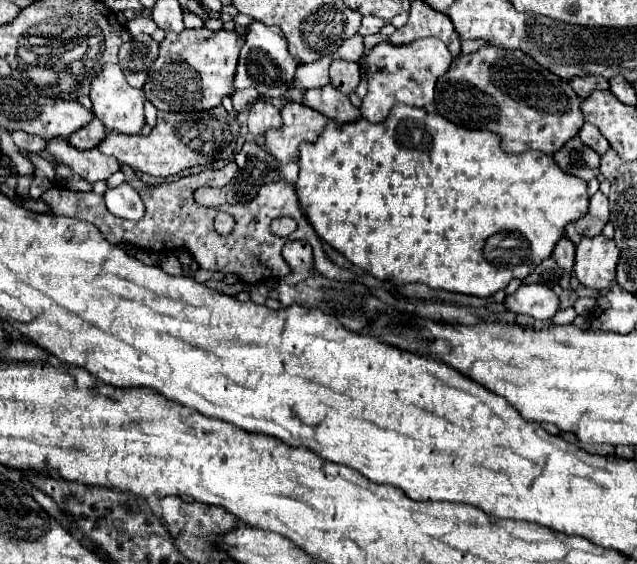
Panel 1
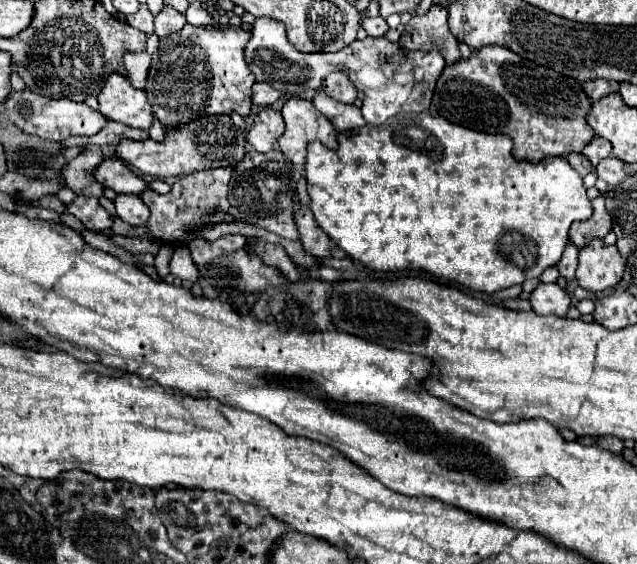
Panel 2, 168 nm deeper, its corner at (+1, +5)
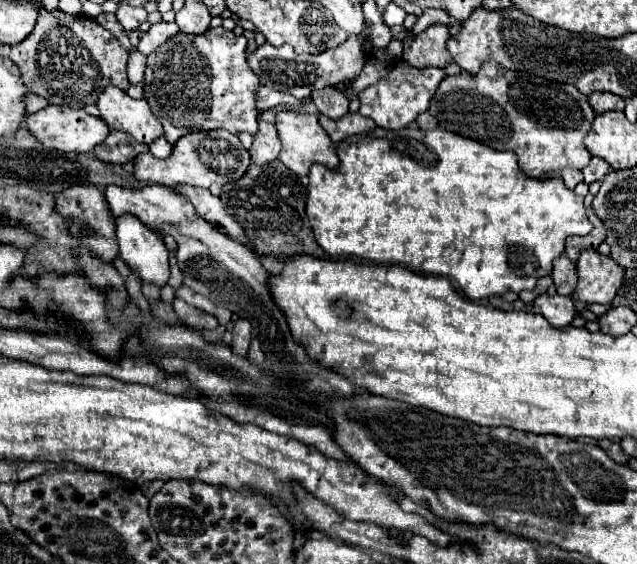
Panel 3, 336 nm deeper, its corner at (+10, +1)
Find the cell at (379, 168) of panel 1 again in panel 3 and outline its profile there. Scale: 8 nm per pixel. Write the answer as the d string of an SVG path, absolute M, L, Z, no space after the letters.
M405 128L395 134L393 140L389 138L369 138L357 144L339 144L337 154L339 154L339 168L329 170L321 164L313 164L309 172L309 198L307 198L307 216L311 222L311 228L315 232L317 244L329 254L329 256L341 256L341 258L361 258L361 260L371 260L377 264L401 264L411 270L431 274L431 276L445 276L449 280L455 280L463 294L471 300L483 300L493 294L505 294L505 292L521 292L521 290L533 290L537 280L551 274L553 260L559 258L565 250L565 240L567 236L579 234L585 236L593 230L593 224L587 218L585 206L583 206L583 196L577 196L573 190L569 190L559 176L551 178L529 178L525 172L521 172L517 164L517 154L513 152L497 152L493 148L485 148L479 142L473 142L469 138L463 138L459 134L435 128L427 132L415 132L415 136L409 134L411 130Z

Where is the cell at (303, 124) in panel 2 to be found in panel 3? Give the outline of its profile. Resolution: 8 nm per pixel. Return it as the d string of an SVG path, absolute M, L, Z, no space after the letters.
M279 112L277 114L277 132L283 144L283 150L279 154L279 160L293 170L299 176L307 176L309 168L319 162L327 168L337 168L339 166L339 158L337 158L337 146L335 142L329 138L329 134L321 128L319 120L315 114L299 114L299 112Z

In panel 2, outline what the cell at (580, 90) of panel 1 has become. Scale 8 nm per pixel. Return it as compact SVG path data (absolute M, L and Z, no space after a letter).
M596 78L596 80L584 82L582 88L584 88L584 92L590 96L590 100L598 100L598 98L602 98L602 96L606 96L606 94L618 92L618 82Z

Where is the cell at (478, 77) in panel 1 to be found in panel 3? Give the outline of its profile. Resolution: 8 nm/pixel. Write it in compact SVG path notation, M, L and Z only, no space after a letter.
M485 62L479 74L457 74L447 76L437 88L437 94L431 100L429 112L439 120L443 130L461 134L475 142L481 142L493 150L511 150L519 156L519 166L529 178L541 178L545 174L557 174L563 168L577 168L583 170L591 154L583 144L585 134L591 130L595 120L595 112L589 104L589 98L583 96L573 84L559 84L549 82L545 78L527 76L513 70L501 70L497 62Z

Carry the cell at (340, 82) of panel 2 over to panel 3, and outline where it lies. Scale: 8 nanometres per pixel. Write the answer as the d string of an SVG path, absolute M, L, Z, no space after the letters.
M323 88L323 90L315 90L311 94L319 114L327 116L327 118L333 118L333 120L339 120L341 116L347 114L347 108L349 108L349 100L343 92L339 92L337 88Z

